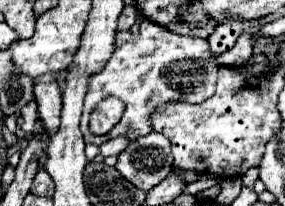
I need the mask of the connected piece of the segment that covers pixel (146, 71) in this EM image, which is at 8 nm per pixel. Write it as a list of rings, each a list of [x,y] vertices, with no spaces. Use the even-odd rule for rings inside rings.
[[[144,20],[140,24],[140,32],[118,32],[116,38],[116,50],[106,64],[106,68],[90,78],[90,88],[84,100],[84,112],[82,112],[82,134],[86,142],[92,142],[100,146],[120,134],[128,136],[130,140],[136,140],[140,136],[146,136],[152,132],[150,116],[156,108],[160,108],[166,102],[188,102],[188,104],[200,104],[214,96],[216,92],[216,80],[218,80],[218,68],[220,64],[214,58],[214,52],[208,46],[208,40],[196,38],[196,36],[178,36],[170,32],[168,28],[162,28],[150,20]],[[106,96],[118,96],[126,102],[126,112],[122,120],[108,132],[106,136],[94,136],[88,132],[88,118],[94,106],[106,98]]]

